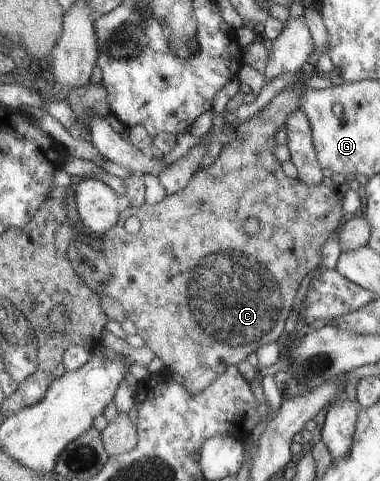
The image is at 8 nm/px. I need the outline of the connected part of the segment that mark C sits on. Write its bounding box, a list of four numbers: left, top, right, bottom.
[69,84,347,395]

